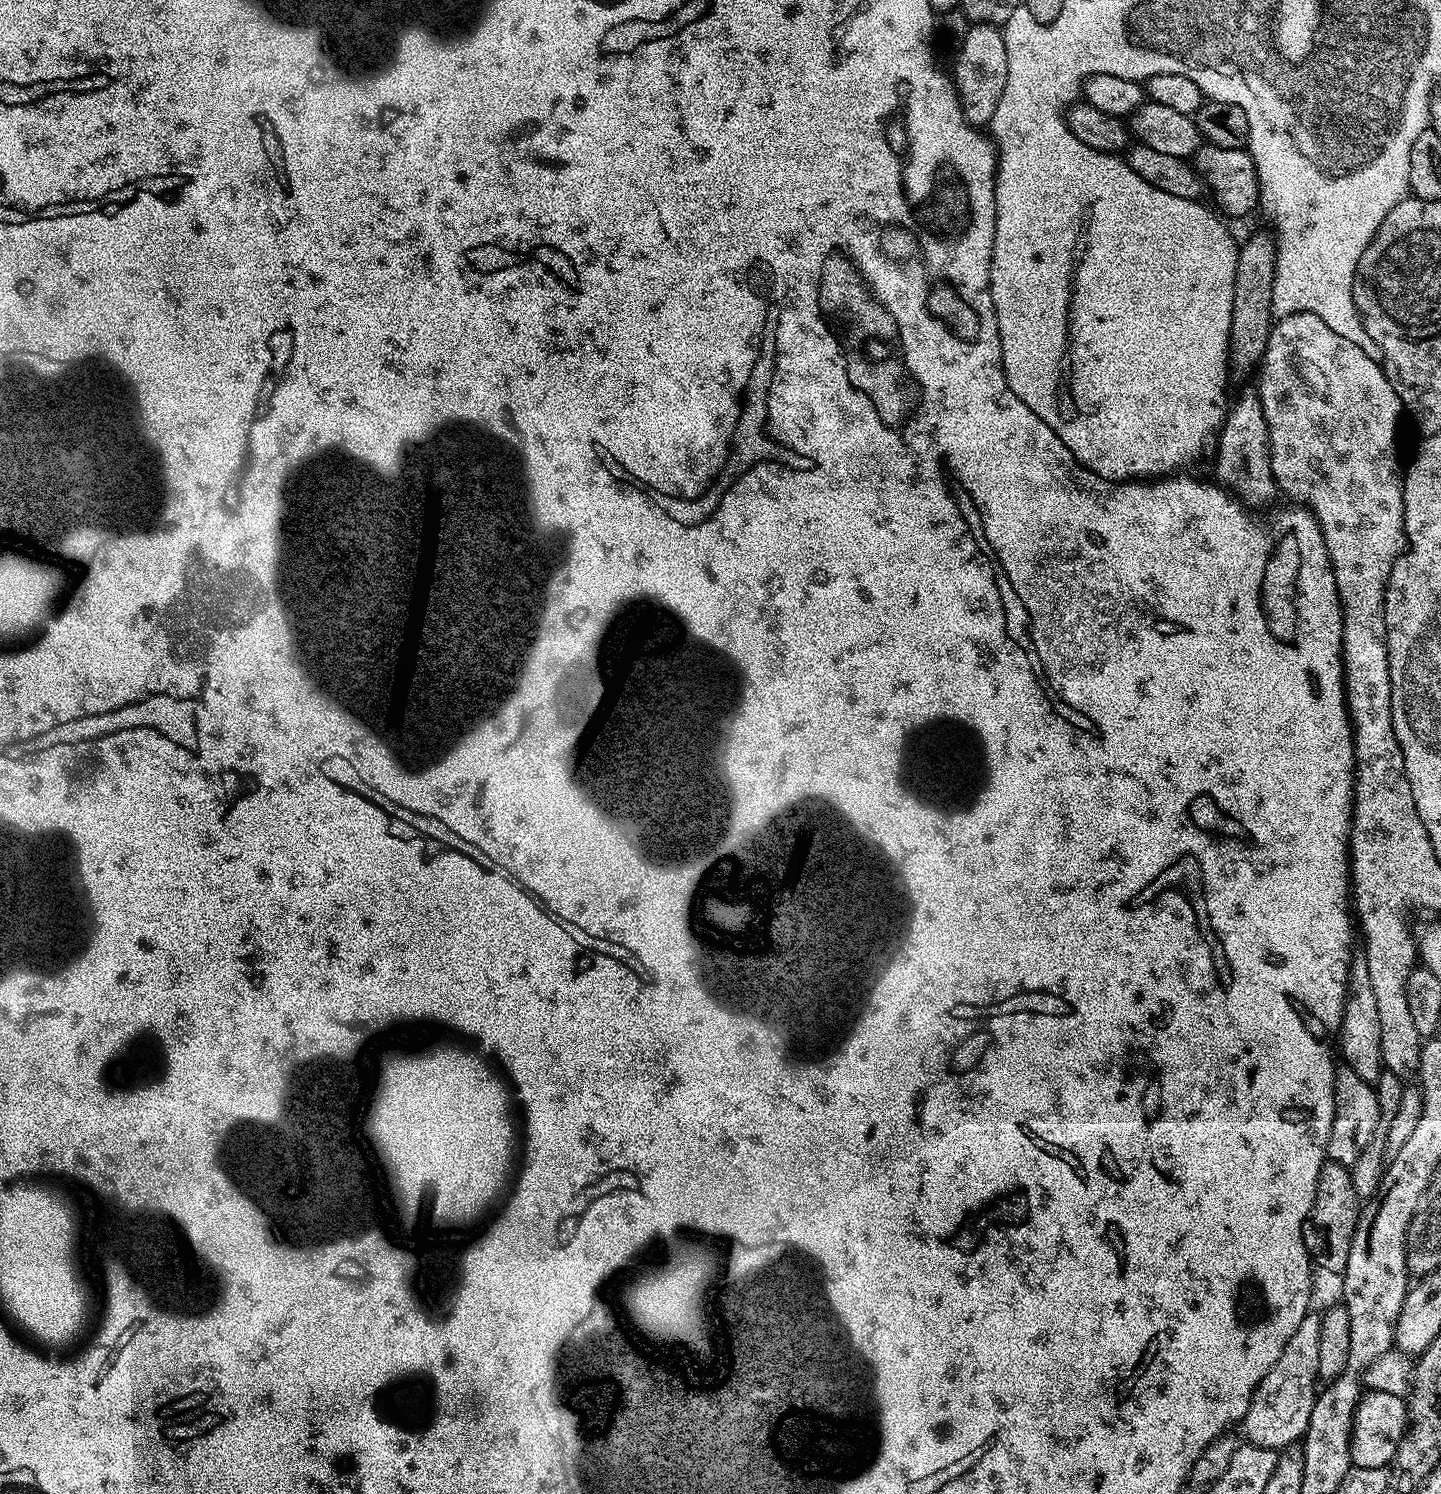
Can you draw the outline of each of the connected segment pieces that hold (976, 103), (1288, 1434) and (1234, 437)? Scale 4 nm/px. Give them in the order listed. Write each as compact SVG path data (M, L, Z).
M972 24L958 46L960 53L956 56L956 65L950 68L950 75L955 83L964 116L973 126L991 125L994 106L998 106L998 98L1002 98L1008 73L1004 33L995 24Z
M1310 1312L1302 1320L1293 1338L1286 1344L1286 1349L1265 1378L1255 1388L1251 1404L1242 1421L1245 1439L1257 1448L1276 1451L1291 1447L1303 1439L1309 1426L1310 1412L1316 1397L1314 1382L1317 1383L1318 1340L1321 1338L1321 1315Z
M1255 387L1246 389L1233 404L1231 401L1227 405L1218 429L1219 436L1220 441L1216 444L1215 479L1245 505L1264 504L1272 495L1277 495L1276 479L1272 476L1268 423L1262 410L1259 391Z

